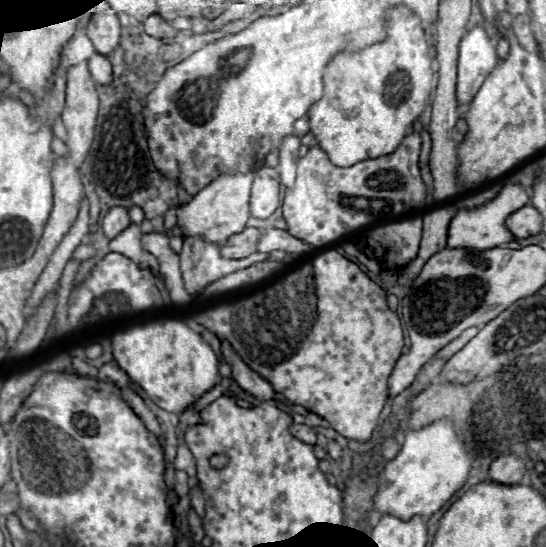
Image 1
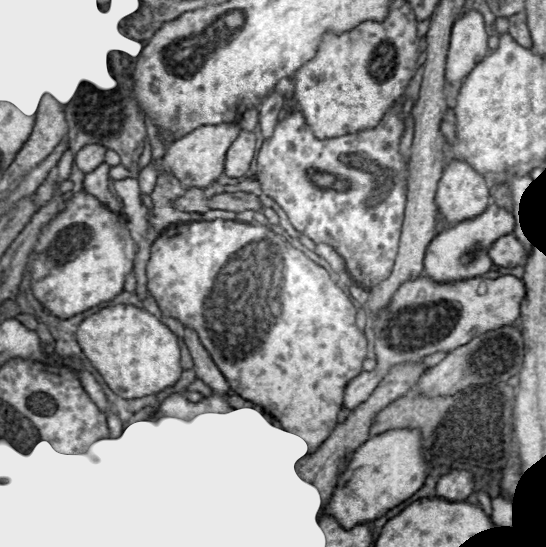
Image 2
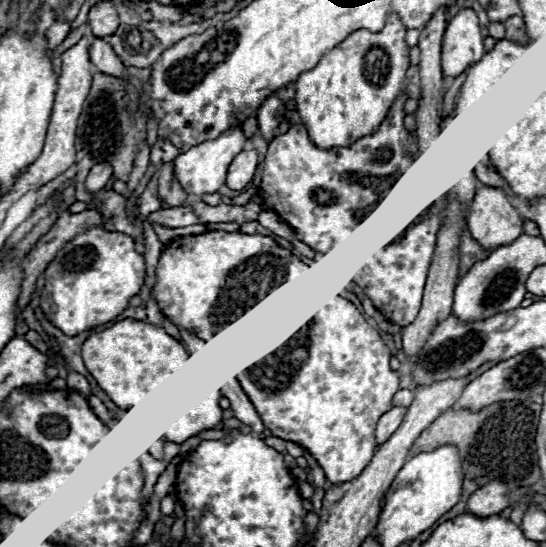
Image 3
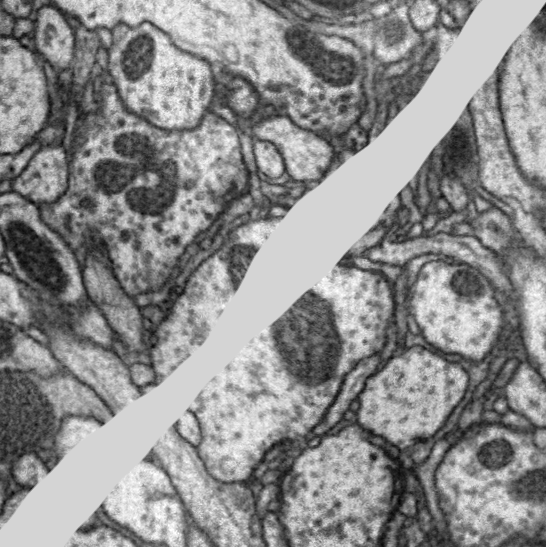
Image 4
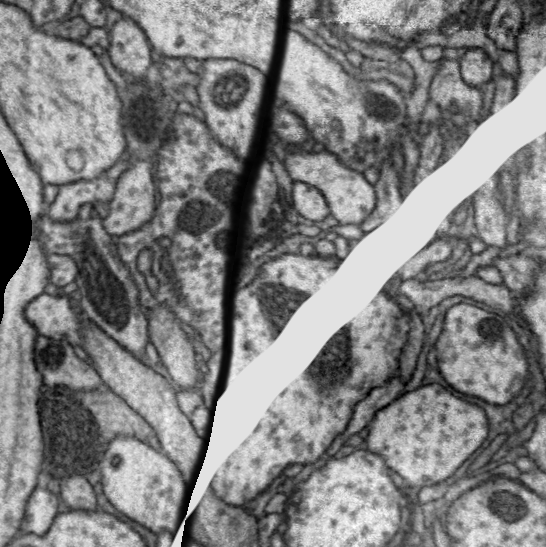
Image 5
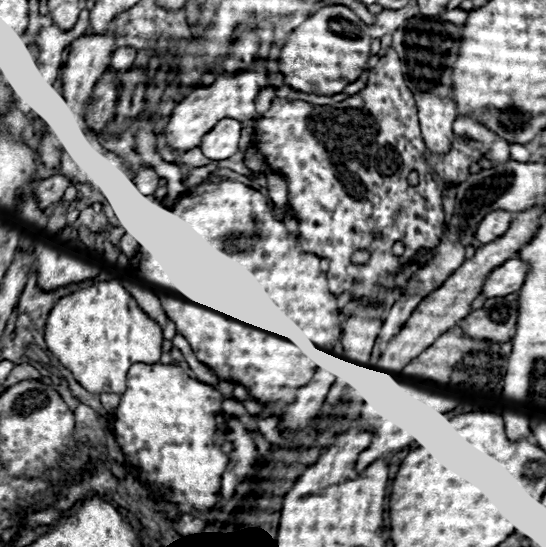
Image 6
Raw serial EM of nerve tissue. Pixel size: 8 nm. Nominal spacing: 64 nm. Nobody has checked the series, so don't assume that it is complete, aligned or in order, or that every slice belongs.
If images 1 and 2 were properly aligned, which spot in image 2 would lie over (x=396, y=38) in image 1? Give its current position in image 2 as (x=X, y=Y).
(x=389, y=17)

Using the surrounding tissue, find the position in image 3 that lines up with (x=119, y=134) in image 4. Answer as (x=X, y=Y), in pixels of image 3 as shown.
(x=391, y=142)

